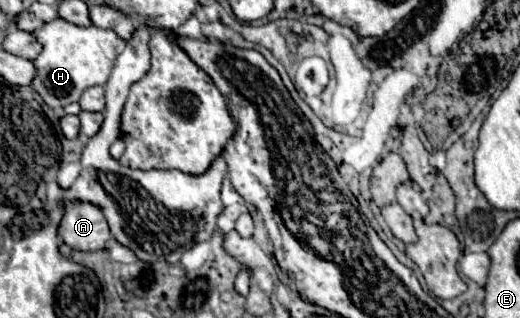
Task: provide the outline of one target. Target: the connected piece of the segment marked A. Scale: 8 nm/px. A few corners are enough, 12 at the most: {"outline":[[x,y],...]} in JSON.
{"outline":[[65,202],[59,236],[77,250],[111,238],[93,204]]}

